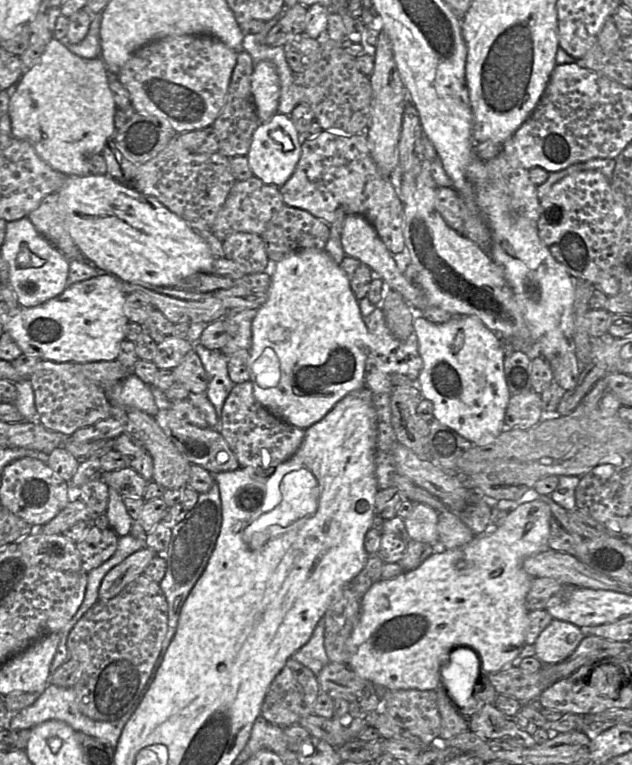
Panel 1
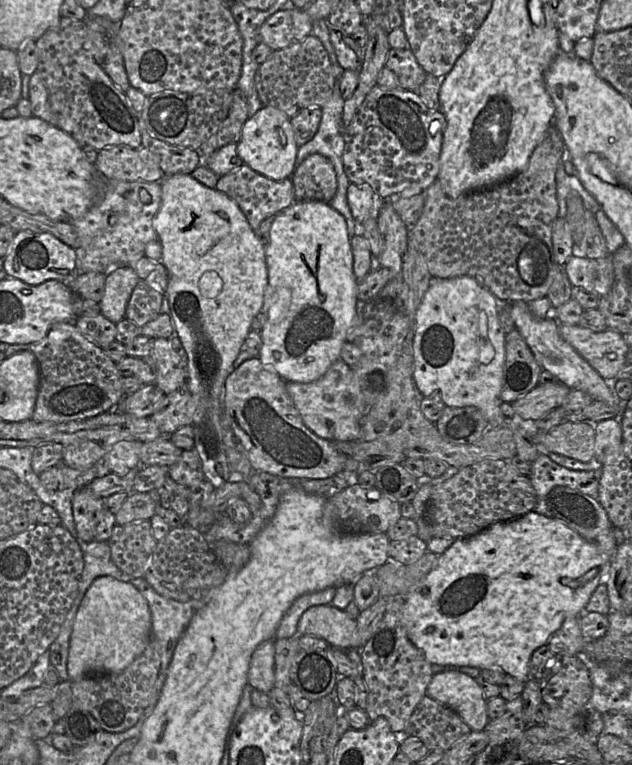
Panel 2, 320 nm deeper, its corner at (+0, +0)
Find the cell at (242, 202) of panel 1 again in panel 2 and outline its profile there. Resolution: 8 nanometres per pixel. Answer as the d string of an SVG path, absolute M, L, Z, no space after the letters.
M245 163L230 173L220 176L215 189L225 193L237 203L254 231L260 228L260 224L266 218L276 216L296 201L290 178L275 181L259 174Z

